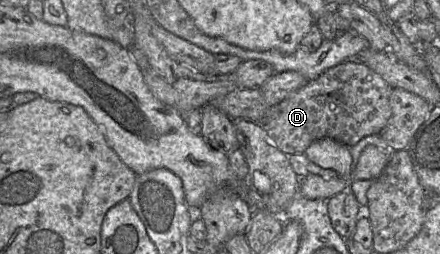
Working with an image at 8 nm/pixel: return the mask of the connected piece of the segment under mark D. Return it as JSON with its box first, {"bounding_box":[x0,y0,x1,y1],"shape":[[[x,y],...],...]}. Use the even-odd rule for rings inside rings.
{"bounding_box":[260,60,392,156],"shape":[[[348,60],[322,73],[313,81],[287,96],[267,111],[267,122],[260,124],[269,140],[287,156],[304,154],[315,140],[330,138],[346,146],[353,146],[362,138],[379,134],[391,116],[390,95],[392,87],[375,71],[359,60]]]}

